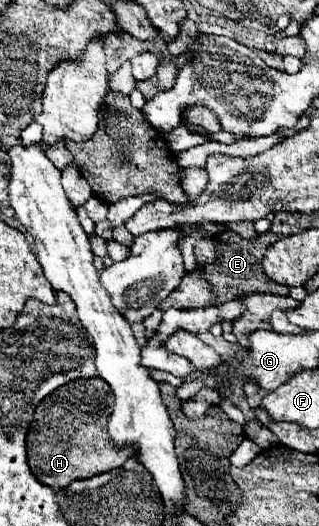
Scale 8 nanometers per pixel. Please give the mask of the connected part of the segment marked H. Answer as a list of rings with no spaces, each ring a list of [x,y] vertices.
[[[100,377],[76,379],[54,389],[40,401],[28,429],[28,465],[40,483],[62,489],[74,479],[88,479],[118,469],[134,457],[134,449],[118,449],[108,437],[108,413],[112,411],[112,389]]]

